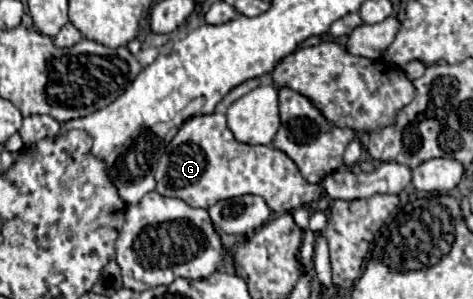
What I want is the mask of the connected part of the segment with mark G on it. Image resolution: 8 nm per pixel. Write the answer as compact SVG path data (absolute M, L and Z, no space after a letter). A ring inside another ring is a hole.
M225 114L193 116L185 120L167 150L159 158L155 170L157 192L171 198L181 198L195 208L209 208L219 200L255 194L265 198L275 214L291 212L303 204L323 196L323 184L309 184L299 172L297 164L273 146L251 146L237 142L227 126Z

